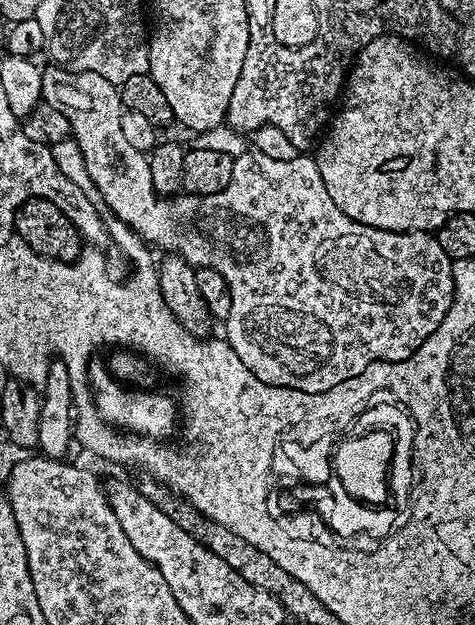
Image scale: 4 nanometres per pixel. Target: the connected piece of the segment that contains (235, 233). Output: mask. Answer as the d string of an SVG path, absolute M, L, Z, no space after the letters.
M47 65L43 67L43 98L42 102L49 104L53 109L65 113L73 132L76 143L83 147L83 160L90 186L99 190L103 198L102 206L112 211L119 218L118 222L124 227L130 227L144 243L152 248L160 247L163 253L178 255L180 259L191 264L192 267L212 267L225 277L225 285L229 285L229 293L233 297L231 315L225 320L225 338L231 348L245 361L245 369L249 369L258 379L274 387L288 387L312 395L339 387L349 381L354 375L368 370L372 365L400 363L411 356L426 339L441 325L445 313L451 308L451 299L455 295L455 282L451 276L453 260L441 249L435 240L434 234L426 231L386 231L358 223L350 219L337 205L333 205L333 197L329 197L329 189L325 189L325 181L321 181L321 173L317 169L314 158L310 154L301 153L293 157L293 161L276 161L273 157L265 157L265 153L248 149L241 155L234 156L233 173L225 185L212 195L188 195L180 193L174 197L160 197L153 189L153 181L147 164L148 156L142 151L133 149L125 141L121 130L121 117L124 113L123 102L119 100L119 87L105 81L92 71L73 71L62 65Z

